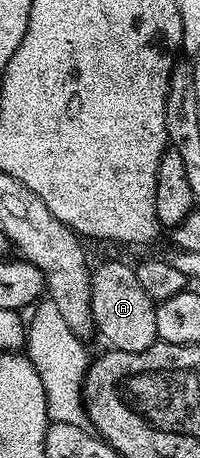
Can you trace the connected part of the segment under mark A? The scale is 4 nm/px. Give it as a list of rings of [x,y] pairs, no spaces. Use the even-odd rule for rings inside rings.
[[[104,262],[92,270],[90,312],[97,335],[108,341],[107,345],[122,352],[142,352],[158,340],[156,336],[157,303],[146,296],[138,285],[138,276],[131,265],[124,262]]]

